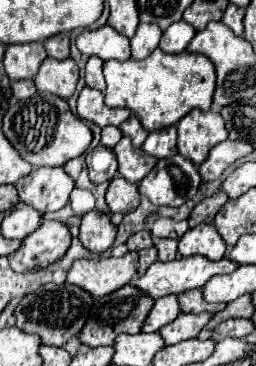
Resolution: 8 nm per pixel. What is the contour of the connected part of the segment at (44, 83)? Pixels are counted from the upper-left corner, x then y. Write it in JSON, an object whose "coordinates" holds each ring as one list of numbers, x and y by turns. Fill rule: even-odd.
{"coordinates":[[46,58,34,78,38,92,52,92,60,98,70,98,78,82,78,66,72,58,54,60]]}

